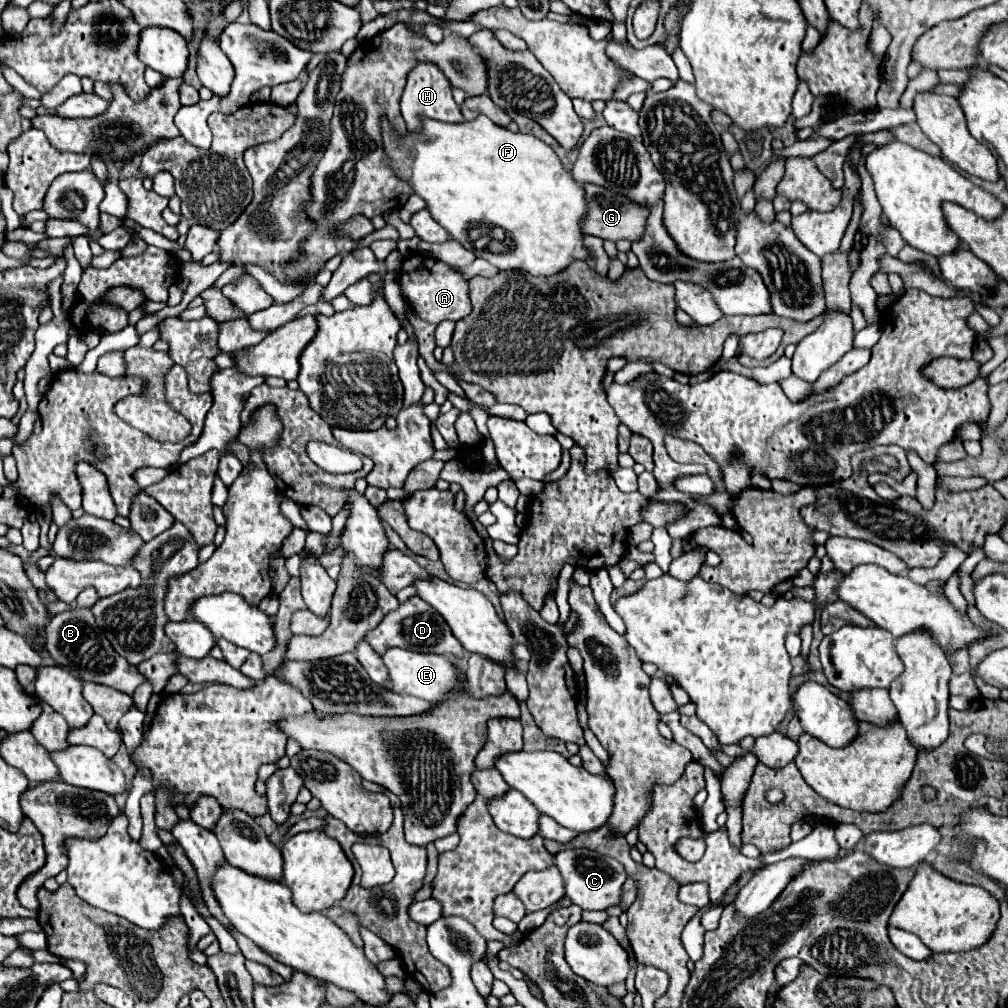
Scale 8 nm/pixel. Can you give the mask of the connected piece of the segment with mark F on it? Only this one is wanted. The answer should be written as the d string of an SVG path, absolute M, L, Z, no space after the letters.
M478 116L472 122L460 124L446 124L438 120L426 120L422 134L406 134L404 140L398 140L396 134L390 130L386 120L384 126L384 148L390 158L390 164L398 178L410 182L414 192L426 200L426 208L430 210L432 218L444 226L450 236L462 242L466 248L468 242L468 228L476 224L492 224L504 228L504 232L512 238L514 246L506 254L492 254L484 252L478 256L486 258L498 270L522 270L532 276L554 276L564 272L574 260L590 260L590 252L584 246L584 232L582 220L586 218L586 196L584 188L574 182L572 174L562 168L560 158L556 152L544 144L542 140L510 132L492 124L486 116Z

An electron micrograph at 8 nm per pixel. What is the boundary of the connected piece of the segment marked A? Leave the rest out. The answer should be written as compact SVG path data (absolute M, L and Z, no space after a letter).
M412 254L402 262L402 278L400 278L400 286L402 286L402 296L406 298L406 302L416 310L416 314L432 324L440 324L444 320L460 320L464 316L470 314L472 304L468 298L468 282L454 272L448 264L430 258L430 256L420 256L420 254Z

